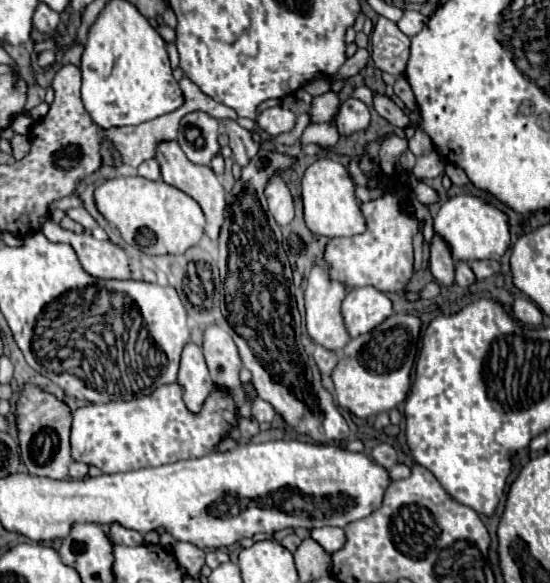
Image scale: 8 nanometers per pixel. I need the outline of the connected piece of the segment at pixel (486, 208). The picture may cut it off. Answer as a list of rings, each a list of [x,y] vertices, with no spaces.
[[[455,195],[447,199],[441,205],[433,221],[433,227],[435,233],[449,245],[451,255],[457,261],[471,263],[477,259],[501,259],[511,243],[507,215],[495,209],[493,205],[481,201],[479,197],[471,197],[471,195]]]

